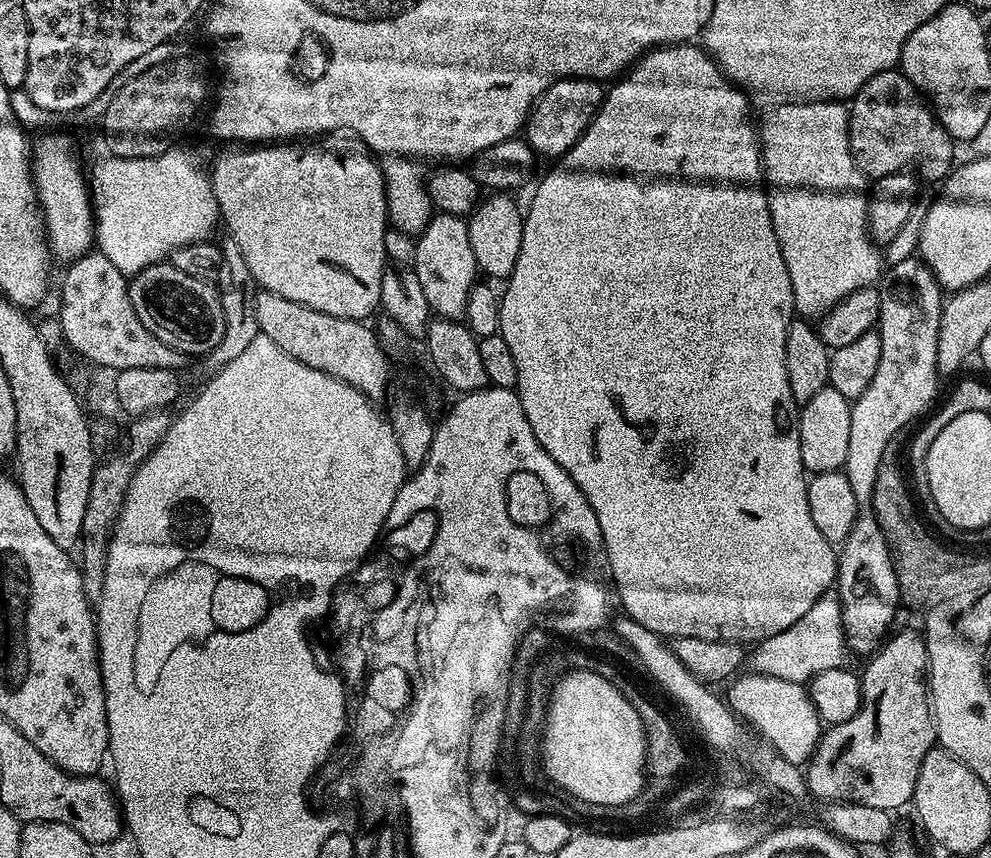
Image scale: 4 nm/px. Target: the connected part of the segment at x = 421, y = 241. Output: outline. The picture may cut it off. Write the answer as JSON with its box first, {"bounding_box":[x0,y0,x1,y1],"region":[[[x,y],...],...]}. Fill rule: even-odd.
{"bounding_box":[414,212,478,321],"region":[[[444,212],[433,215],[428,225],[424,227],[424,231],[415,237],[415,242],[414,267],[418,274],[418,283],[426,294],[426,302],[430,302],[432,311],[437,317],[463,321],[470,290],[478,280],[478,269],[474,250],[470,246],[467,219]]]}

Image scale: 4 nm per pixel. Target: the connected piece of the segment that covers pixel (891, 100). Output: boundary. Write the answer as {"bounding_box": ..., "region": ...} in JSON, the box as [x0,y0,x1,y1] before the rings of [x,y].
{"bounding_box":[848,70,957,182],"region":[[[899,70],[874,74],[858,90],[848,110],[848,133],[854,162],[869,178],[903,172],[917,164],[921,177],[940,182],[954,167],[957,145],[952,135],[941,126],[925,97]]]}

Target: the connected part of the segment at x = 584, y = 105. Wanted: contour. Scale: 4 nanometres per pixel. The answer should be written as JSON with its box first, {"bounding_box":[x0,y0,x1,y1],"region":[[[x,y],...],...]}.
{"bounding_box":[526,76,605,157],"region":[[[569,76],[567,80],[553,82],[532,105],[526,121],[526,139],[537,157],[565,156],[596,117],[604,101],[604,93],[605,89],[597,81],[581,80],[579,76]]]}

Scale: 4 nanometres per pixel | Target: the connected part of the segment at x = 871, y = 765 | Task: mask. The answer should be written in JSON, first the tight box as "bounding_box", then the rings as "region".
{"bounding_box":[806,627,937,813],"region":[[[915,627],[899,629],[881,643],[878,651],[871,657],[872,660],[865,666],[862,671],[862,706],[858,710],[858,714],[854,718],[850,718],[850,722],[842,722],[841,724],[831,725],[821,735],[816,752],[812,759],[806,765],[806,777],[809,793],[813,797],[815,795],[820,802],[843,802],[846,804],[861,804],[862,806],[874,806],[878,810],[891,813],[892,808],[900,808],[903,804],[911,805],[913,803],[912,795],[916,789],[918,782],[918,770],[922,770],[922,758],[926,758],[926,754],[932,748],[937,747],[936,739],[936,722],[932,719],[932,705],[930,703],[930,689],[928,686],[928,651],[926,650],[926,642],[923,635],[919,631],[915,632]]]}

